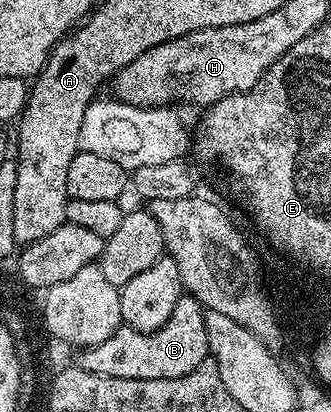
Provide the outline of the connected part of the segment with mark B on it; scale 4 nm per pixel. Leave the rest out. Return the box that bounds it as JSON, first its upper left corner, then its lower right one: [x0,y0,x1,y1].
[78,294,209,379]

